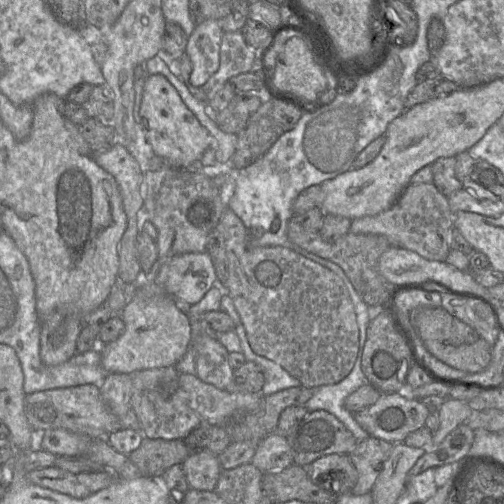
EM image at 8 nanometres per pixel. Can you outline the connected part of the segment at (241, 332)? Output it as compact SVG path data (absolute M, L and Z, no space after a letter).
M243 324L235 326L234 331L240 340L242 353L245 356L246 361L254 362L263 369L265 384L261 391L262 396L269 396L278 391L302 385L297 378L290 375L279 364L266 357L257 355L252 350L247 340Z

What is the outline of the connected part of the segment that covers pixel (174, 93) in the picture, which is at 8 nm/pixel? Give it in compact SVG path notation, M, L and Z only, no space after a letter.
M161 74L147 75L144 82L143 92L142 92L139 116L140 116L141 122L138 123L138 125L142 127L145 138L150 143L154 154L156 156L163 158L167 162L167 164L171 167L188 168L188 167L192 167L193 164L199 164L200 158L203 155L204 151L211 146L211 136L208 130L199 122L195 114L186 106L186 104L181 99L176 88L169 82L169 80L165 76Z

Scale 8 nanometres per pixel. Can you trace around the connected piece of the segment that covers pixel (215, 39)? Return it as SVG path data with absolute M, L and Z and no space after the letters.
M208 19L196 25L188 36L185 53L192 62L190 82L199 87L218 70L220 63L220 45L223 36L220 21Z

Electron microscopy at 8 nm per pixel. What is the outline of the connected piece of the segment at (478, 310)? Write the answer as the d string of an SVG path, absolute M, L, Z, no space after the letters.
M452 291L440 293L441 307L473 328L490 346L494 345L501 326L495 310L487 301Z

